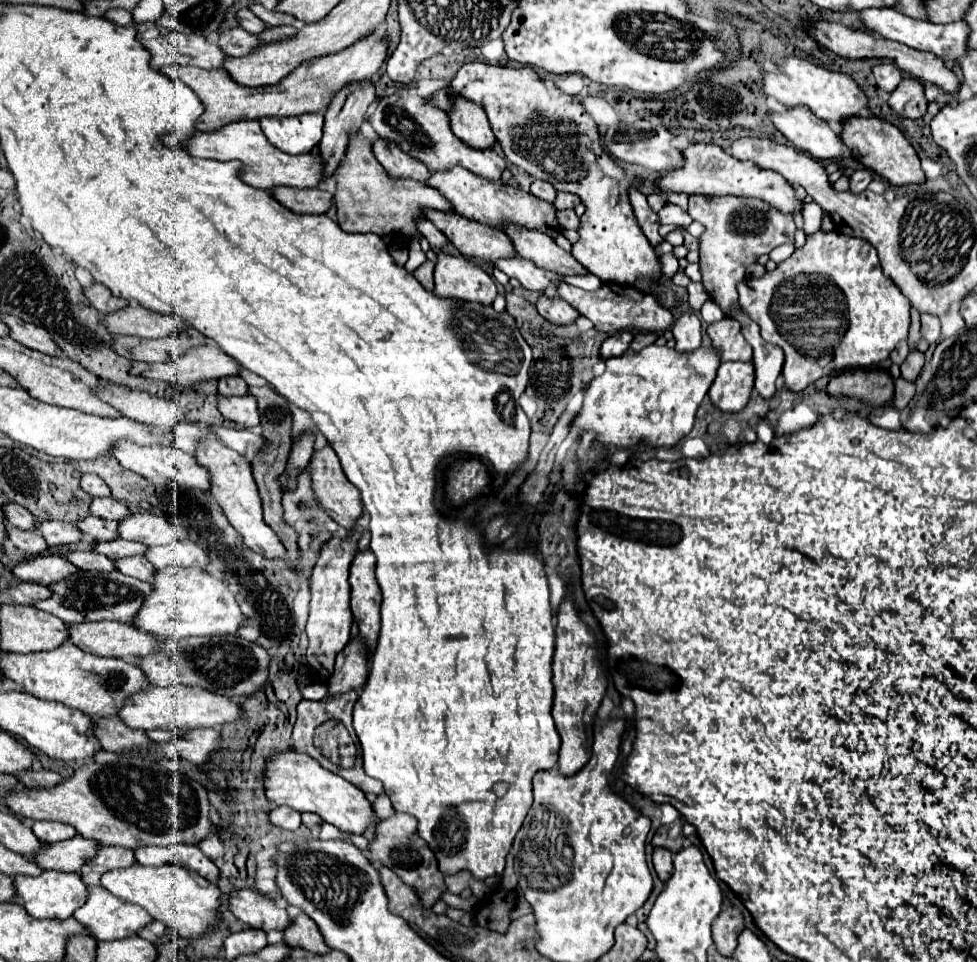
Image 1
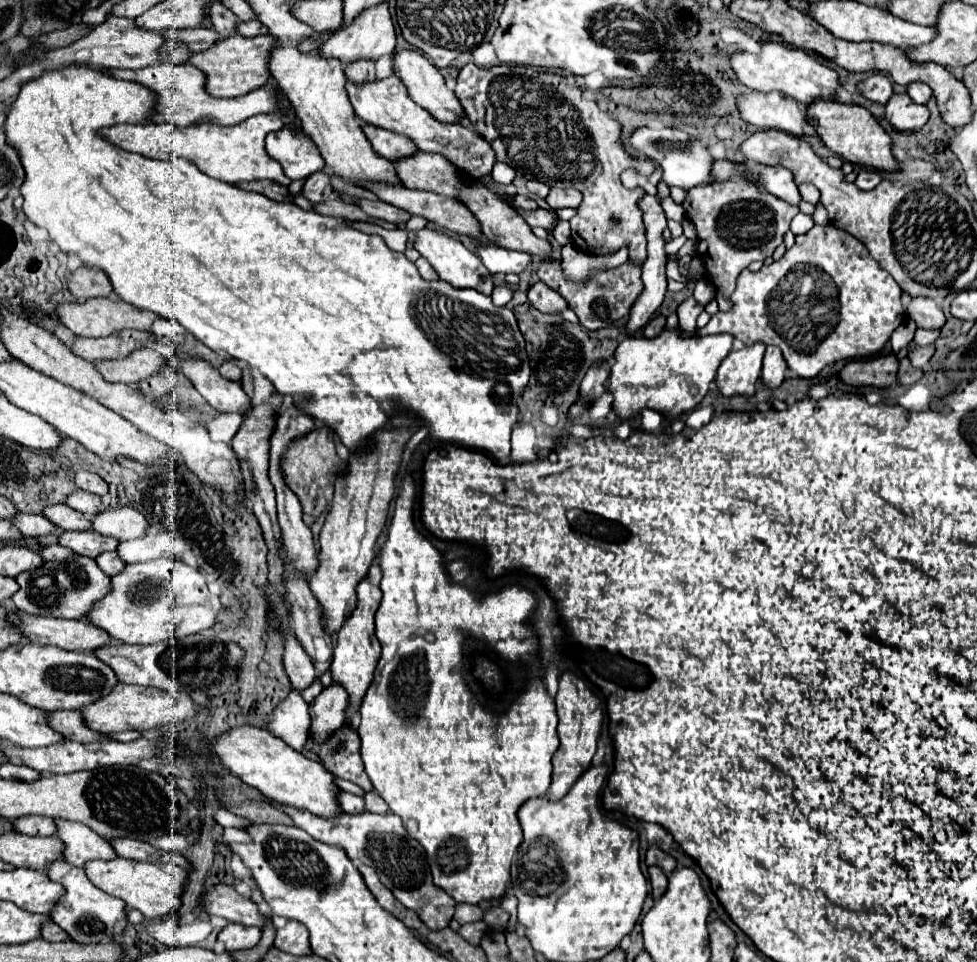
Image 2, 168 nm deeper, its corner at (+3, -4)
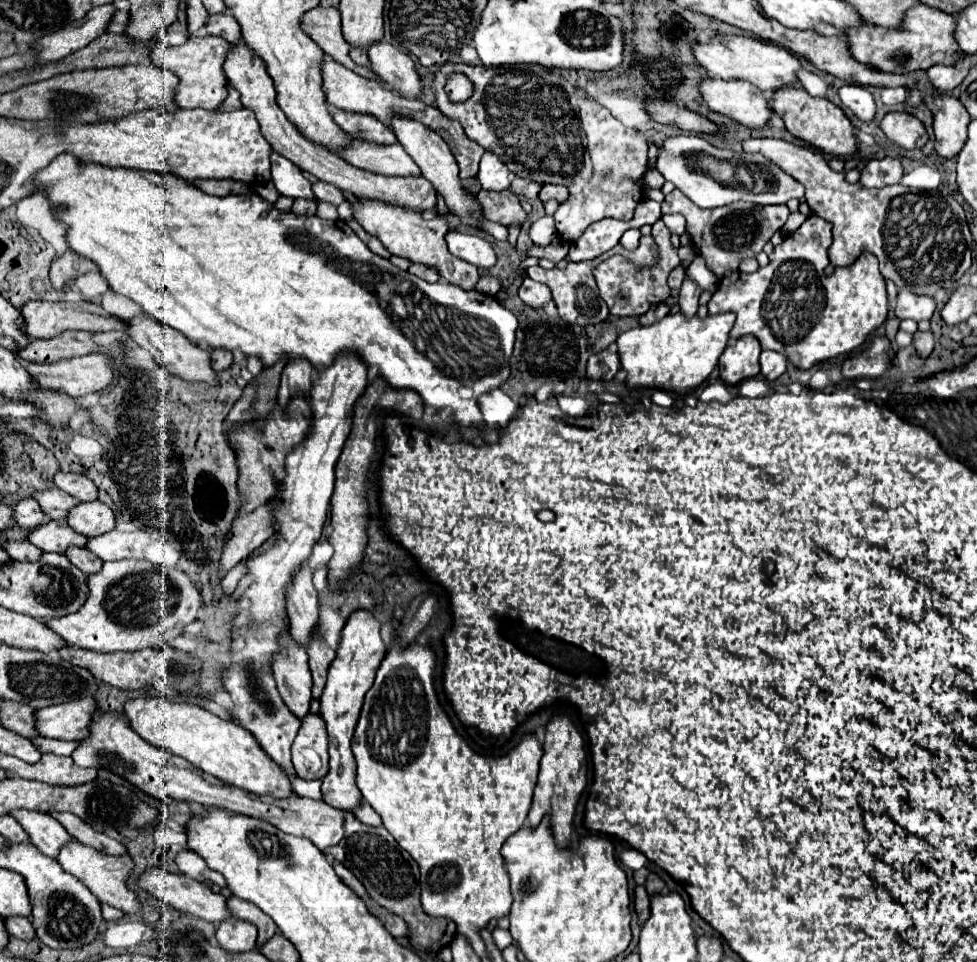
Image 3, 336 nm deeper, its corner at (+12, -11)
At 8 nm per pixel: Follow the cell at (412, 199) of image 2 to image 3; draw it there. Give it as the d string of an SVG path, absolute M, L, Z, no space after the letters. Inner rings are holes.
M238 42L236 48L228 54L226 62L224 62L224 74L230 82L230 86L234 90L240 92L240 100L242 106L250 108L256 114L256 120L262 128L264 138L270 142L272 150L282 154L284 158L288 158L290 162L294 162L296 166L300 166L304 172L314 174L318 180L328 182L332 186L336 186L342 192L350 192L356 198L364 198L364 200L380 200L384 204L396 204L400 208L412 208L418 212L424 210L432 210L438 204L436 198L436 190L434 186L424 178L392 178L392 176L380 176L380 174L372 174L366 170L360 170L352 164L348 164L346 160L342 160L340 156L334 156L332 152L328 152L326 148L306 140L286 118L286 114L280 110L280 106L276 104L276 90L272 84L272 78L268 76L264 64L258 60L258 56L252 56L254 52L248 50L248 46L244 42Z

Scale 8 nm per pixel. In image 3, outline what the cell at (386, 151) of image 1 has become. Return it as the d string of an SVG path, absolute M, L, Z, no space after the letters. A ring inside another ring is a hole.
M330 106L330 114L332 114L334 122L356 140L374 142L374 144L396 144L394 132L372 116L342 112L342 110L336 110L332 106Z

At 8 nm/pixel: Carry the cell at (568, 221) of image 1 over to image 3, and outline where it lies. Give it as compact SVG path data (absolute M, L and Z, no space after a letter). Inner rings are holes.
M480 190L478 192L478 200L484 208L484 214L488 220L510 226L514 222L524 224L528 214L522 210L520 202L516 200L516 194L510 190L502 190L502 192L488 192L488 190Z

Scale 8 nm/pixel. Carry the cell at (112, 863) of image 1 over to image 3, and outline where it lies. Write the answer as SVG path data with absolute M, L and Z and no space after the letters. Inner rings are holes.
M16 810L16 812L12 812L12 816L30 834L32 844L42 854L46 854L50 858L56 858L56 852L60 852L60 848L64 844L68 844L68 840L76 840L74 836L68 836L68 832L64 832L62 824L56 818L52 818L50 814L30 812L30 810Z

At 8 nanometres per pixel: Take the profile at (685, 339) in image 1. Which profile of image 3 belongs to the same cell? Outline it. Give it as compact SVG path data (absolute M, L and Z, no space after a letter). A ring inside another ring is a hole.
M688 278L684 280L684 284L682 284L682 288L680 288L680 314L684 314L684 316L694 316L696 314L696 310L698 310L698 298L700 298L700 294L702 294L702 290L694 284L694 282L690 282Z

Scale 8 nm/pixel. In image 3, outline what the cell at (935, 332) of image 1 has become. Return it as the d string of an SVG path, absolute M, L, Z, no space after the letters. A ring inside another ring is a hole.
M900 290L898 292L898 304L896 304L896 310L894 314L900 318L900 320L914 320L914 322L922 322L922 320L930 320L932 318L932 312L934 312L936 304L932 298L928 296L918 296L910 290Z

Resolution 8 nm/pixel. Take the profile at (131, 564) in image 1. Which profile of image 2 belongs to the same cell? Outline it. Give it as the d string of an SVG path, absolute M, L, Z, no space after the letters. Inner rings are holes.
M105 551L105 553L99 553L97 555L97 565L105 571L105 575L113 575L113 573L119 573L121 567L125 567L125 561L115 553L115 551Z

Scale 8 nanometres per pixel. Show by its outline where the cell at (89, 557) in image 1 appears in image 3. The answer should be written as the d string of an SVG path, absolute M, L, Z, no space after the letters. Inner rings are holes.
M28 540L8 542L6 552L8 552L14 560L18 560L18 562L34 562L34 560L40 560L40 556L44 554L40 548L36 548L36 546L30 544Z

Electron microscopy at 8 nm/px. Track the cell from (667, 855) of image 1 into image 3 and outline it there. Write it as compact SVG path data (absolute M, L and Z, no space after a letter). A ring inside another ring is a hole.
M636 886L636 890L634 890L634 908L636 908L640 924L646 922L650 916L650 896L644 886Z

